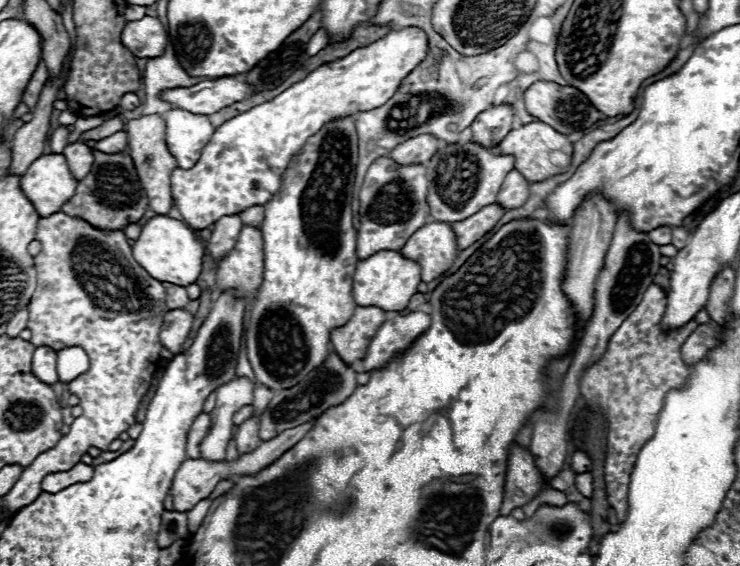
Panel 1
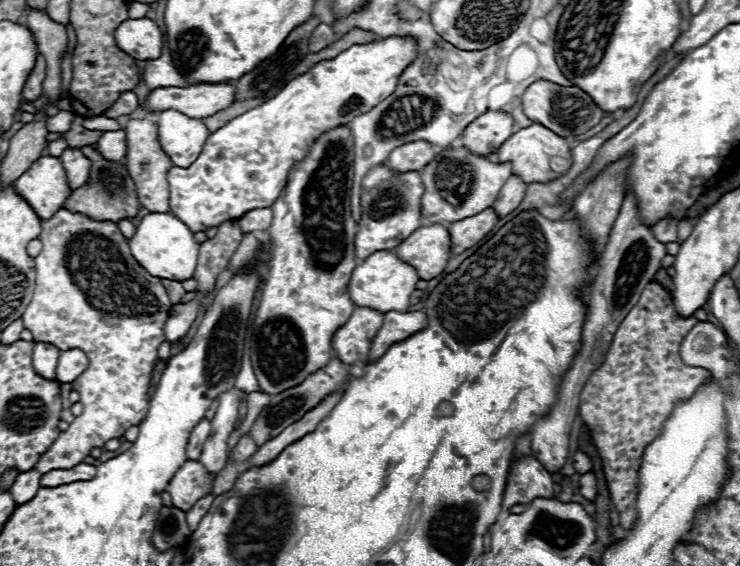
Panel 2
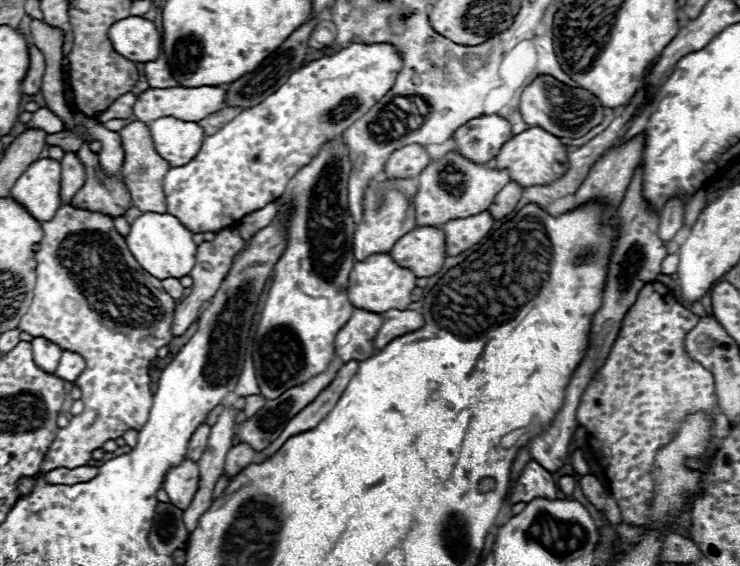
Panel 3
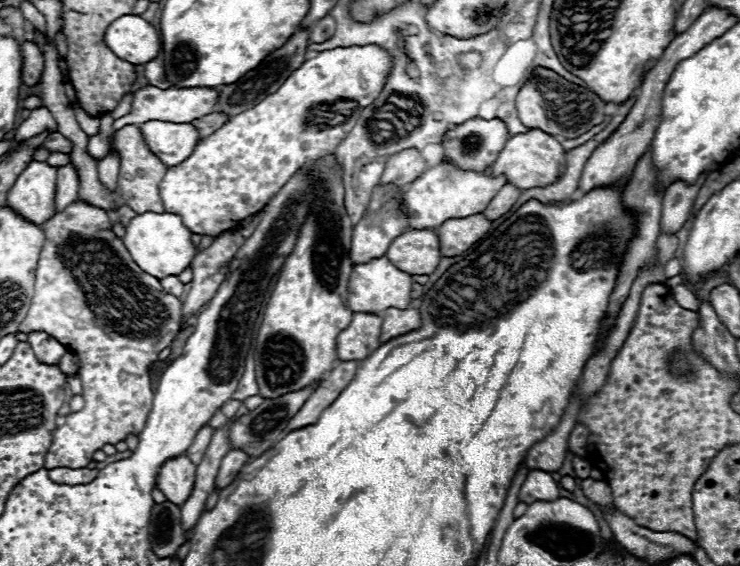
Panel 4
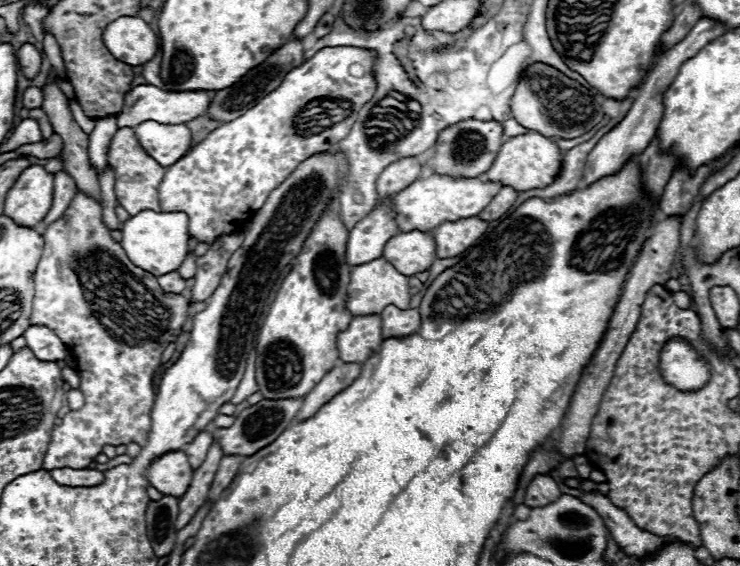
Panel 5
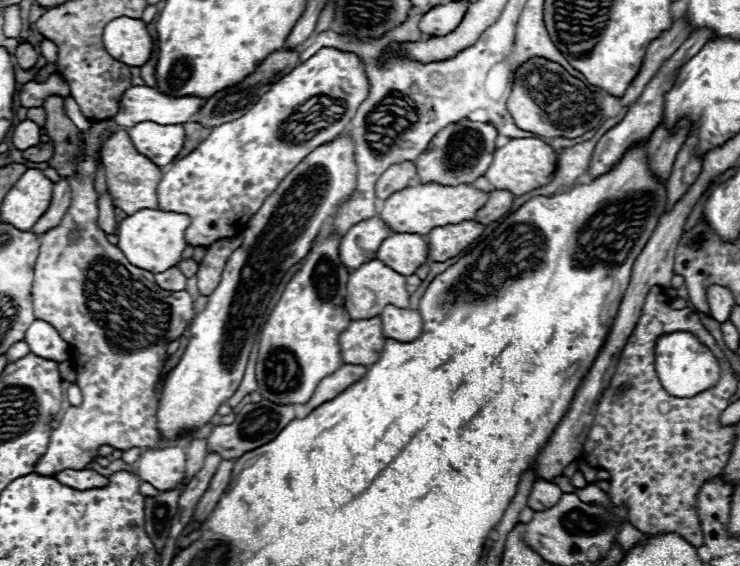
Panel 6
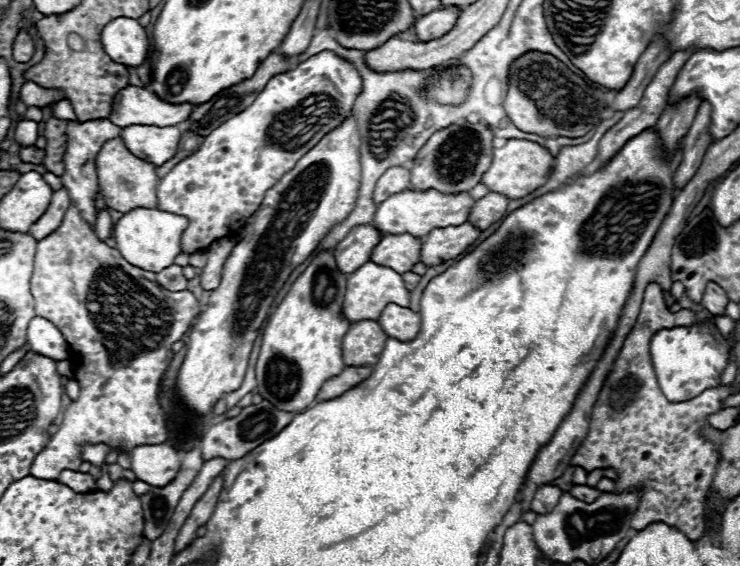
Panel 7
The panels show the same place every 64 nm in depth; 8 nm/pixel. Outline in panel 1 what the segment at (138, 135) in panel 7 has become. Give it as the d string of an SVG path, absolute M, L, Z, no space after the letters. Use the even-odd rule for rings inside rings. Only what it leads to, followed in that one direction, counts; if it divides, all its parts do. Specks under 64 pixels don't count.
M178 108L168 110L162 118L166 122L166 146L176 158L178 168L192 168L198 162L206 142L212 138L214 126L208 116L196 116Z

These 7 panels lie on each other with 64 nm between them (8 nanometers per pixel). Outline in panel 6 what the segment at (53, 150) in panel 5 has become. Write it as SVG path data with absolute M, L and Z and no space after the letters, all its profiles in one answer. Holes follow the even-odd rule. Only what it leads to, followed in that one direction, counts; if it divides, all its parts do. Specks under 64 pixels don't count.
M36 144L36 146L30 146L26 150L22 150L22 156L30 162L48 162L50 156L52 156L52 144Z

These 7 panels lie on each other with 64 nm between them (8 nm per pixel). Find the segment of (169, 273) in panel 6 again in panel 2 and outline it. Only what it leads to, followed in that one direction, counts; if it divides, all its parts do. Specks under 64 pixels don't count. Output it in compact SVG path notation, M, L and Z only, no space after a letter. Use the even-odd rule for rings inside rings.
M162 280L162 286L166 288L166 292L168 292L168 296L170 296L170 302L172 302L172 304L182 302L182 296L186 294L186 290L182 288L182 284L180 284L180 282L176 282L176 280Z

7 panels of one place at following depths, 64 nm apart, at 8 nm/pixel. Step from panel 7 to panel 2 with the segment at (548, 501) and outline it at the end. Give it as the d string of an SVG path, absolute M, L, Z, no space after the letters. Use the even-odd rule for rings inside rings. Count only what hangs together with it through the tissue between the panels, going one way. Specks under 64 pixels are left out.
M528 456L510 468L502 506L510 508L514 504L528 504L534 498L554 498L554 480L536 458Z

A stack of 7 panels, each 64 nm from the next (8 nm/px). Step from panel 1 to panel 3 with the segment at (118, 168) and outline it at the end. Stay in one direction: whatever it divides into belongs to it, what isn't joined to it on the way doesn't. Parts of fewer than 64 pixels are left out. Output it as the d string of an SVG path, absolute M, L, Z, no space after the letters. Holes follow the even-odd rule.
M82 138L82 146L76 150L78 158L86 166L86 182L70 202L72 206L86 208L92 212L102 212L112 218L122 216L126 208L132 206L130 194L122 184L122 176L108 180L98 164L98 154L90 152L88 142Z

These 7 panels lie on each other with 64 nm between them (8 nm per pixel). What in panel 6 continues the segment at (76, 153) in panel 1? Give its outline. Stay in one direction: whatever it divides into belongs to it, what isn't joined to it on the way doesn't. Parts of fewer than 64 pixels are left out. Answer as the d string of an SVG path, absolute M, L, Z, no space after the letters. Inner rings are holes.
M62 178L58 184L54 184L54 192L52 192L52 202L46 210L46 214L32 226L34 234L44 234L46 230L52 230L54 226L60 224L62 216L66 214L68 206L70 206L70 186L66 182L66 178Z

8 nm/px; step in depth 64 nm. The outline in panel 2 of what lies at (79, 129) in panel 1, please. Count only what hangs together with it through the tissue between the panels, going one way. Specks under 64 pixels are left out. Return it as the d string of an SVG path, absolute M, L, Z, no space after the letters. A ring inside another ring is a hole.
M106 116L88 118L88 120L84 120L84 126L86 126L88 130L120 130L120 128L122 128L122 126L118 124L118 120L106 118Z

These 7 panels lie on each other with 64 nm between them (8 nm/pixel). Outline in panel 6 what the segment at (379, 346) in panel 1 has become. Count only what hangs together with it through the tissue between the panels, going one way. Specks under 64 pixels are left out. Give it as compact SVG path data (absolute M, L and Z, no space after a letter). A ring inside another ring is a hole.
M388 304L378 318L382 318L384 336L400 342L410 342L410 338L418 338L422 330L422 318L416 310Z

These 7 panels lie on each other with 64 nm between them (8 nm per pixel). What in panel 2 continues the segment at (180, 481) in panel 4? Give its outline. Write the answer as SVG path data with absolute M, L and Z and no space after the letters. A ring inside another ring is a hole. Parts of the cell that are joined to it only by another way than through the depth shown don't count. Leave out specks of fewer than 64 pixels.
M186 460L172 476L166 486L166 492L172 496L172 504L180 510L188 510L194 506L198 498L202 498L208 490L212 490L214 476L210 476L204 466L196 460Z

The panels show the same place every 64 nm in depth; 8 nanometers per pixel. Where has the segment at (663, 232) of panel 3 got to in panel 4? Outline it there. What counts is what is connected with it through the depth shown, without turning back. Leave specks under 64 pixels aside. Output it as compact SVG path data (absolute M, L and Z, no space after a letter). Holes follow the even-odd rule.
M702 174L696 184L686 184L682 180L676 180L666 188L664 202L662 202L662 222L660 222L662 230L678 232L682 228L682 224L690 218L692 204L706 176L708 174Z

